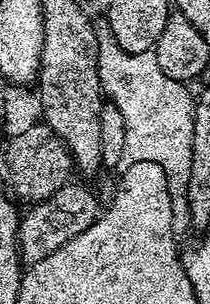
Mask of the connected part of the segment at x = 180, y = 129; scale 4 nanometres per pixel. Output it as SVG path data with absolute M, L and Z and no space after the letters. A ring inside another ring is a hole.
M107 24L96 26L98 40L98 76L100 89L116 105L120 118L124 121L122 144L130 144L132 140L148 140L156 148L154 158L172 158L172 150L184 158L188 154L188 130L194 132L193 95L188 95L189 87L178 80L170 80L162 68L158 68L158 60L153 51L131 54L123 50L114 40Z

